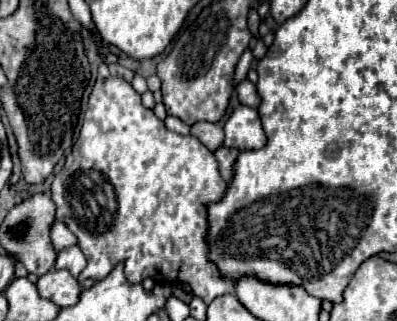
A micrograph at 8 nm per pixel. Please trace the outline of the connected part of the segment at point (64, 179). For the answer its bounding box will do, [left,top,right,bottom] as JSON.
[51,62,235,304]

